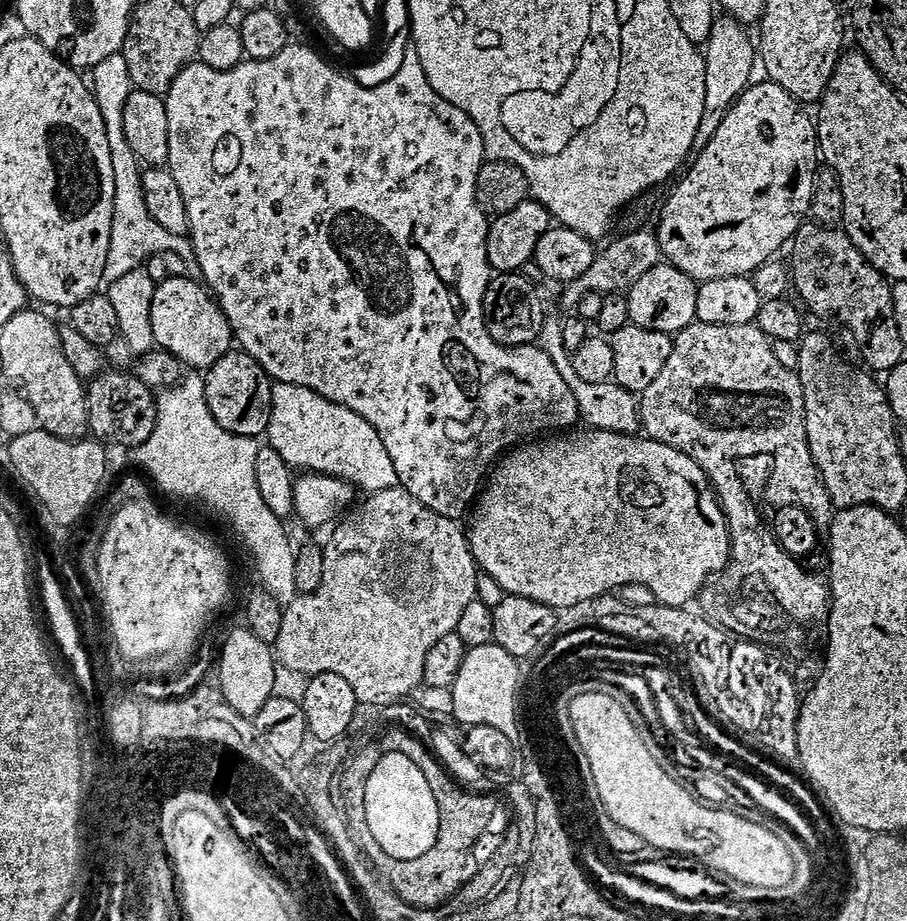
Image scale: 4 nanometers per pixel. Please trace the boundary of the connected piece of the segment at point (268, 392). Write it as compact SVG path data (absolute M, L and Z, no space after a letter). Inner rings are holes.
M233 350L223 356L207 373L206 394L212 413L226 430L239 436L260 438L271 429L274 388L268 372L252 356Z

